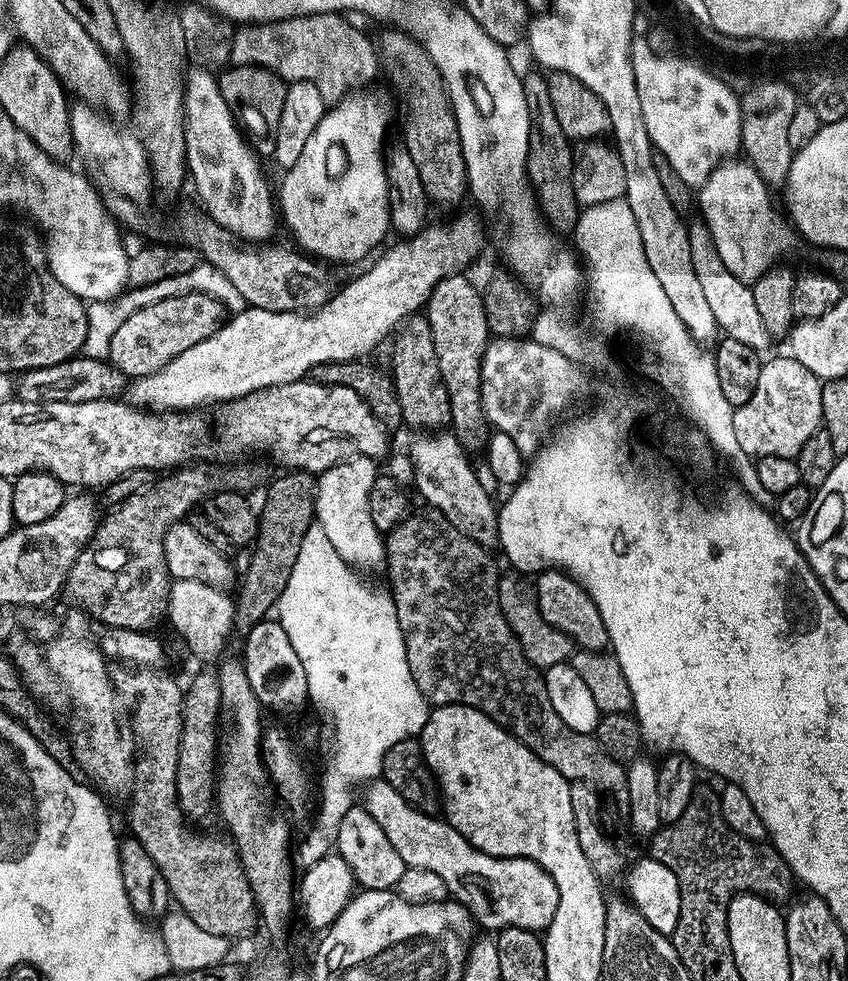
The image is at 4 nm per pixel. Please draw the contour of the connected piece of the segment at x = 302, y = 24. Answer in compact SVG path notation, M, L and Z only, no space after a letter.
M323 12L313 16L295 16L269 24L245 24L237 27L230 36L230 60L236 66L267 68L276 73L281 81L292 84L313 84L325 101L336 102L347 88L355 84L368 84L378 76L378 48L352 24L347 24L343 15Z

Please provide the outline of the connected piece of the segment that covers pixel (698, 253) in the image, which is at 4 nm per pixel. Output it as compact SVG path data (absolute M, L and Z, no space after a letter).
M702 222L688 224L686 228L688 236L688 254L692 259L692 269L698 278L698 286L702 288L702 298L710 306L710 314L714 316L717 329L727 339L736 340L747 348L759 350L770 343L768 331L762 326L762 320L758 318L758 308L754 306L752 289L743 284L738 278L734 278L726 270L722 258L718 258L716 248L708 234L708 228Z

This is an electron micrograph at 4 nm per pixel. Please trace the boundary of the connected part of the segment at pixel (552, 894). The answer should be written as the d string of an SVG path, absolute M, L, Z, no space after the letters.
M388 784L379 785L380 792L368 792L362 801L362 807L368 812L370 818L382 828L382 834L398 850L398 858L410 868L428 870L430 874L436 874L444 883L445 889L459 903L468 909L471 919L476 920L484 928L499 930L501 928L526 928L530 932L539 933L547 928L554 918L555 908L558 904L559 891L555 888L555 882L533 860L522 858L498 858L490 856L475 848L458 830L454 830L443 819L435 820L416 808L407 804L405 793L395 792Z

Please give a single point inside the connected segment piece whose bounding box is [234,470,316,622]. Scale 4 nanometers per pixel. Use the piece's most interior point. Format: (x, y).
(285, 518)

